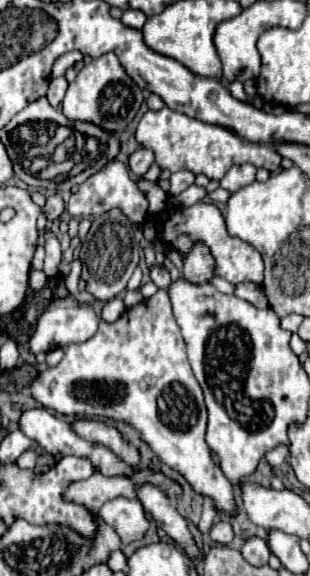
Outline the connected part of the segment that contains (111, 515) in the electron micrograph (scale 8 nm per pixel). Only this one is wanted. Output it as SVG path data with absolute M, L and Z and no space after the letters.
M118 496L110 502L106 502L98 512L110 526L116 528L122 542L134 542L144 536L148 530L148 520L144 514L144 508L138 500L130 500L124 496Z

